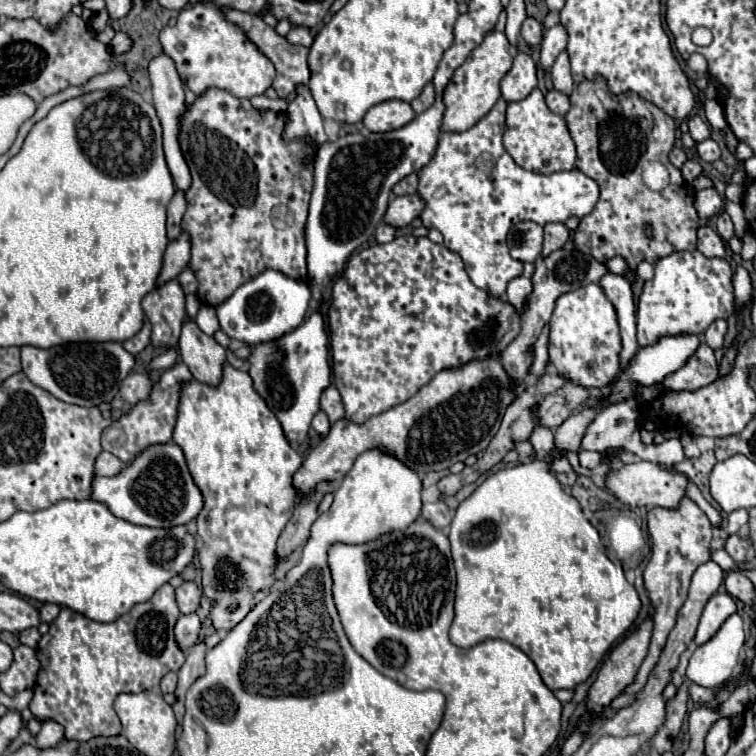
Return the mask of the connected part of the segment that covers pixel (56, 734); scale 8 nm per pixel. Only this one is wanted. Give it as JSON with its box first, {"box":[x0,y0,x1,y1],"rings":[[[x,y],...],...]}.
{"box":[37,721,63,747],"rings":[[[45,721],[37,735],[37,747],[53,747],[59,739],[63,739],[63,727],[57,721]]]}

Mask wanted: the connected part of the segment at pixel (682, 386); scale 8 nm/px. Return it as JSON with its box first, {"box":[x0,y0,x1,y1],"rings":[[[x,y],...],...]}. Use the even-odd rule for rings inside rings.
{"box":[663,343,719,391],"rings":[[[701,343],[681,369],[663,379],[663,385],[665,389],[671,391],[695,391],[697,387],[713,383],[717,375],[719,375],[719,365],[715,361],[713,349],[707,343]]]}

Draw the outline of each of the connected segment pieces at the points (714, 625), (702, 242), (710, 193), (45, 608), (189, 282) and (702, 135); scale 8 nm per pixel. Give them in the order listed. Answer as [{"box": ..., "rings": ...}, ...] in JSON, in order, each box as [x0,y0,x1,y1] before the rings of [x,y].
[{"box":[693,593,737,645],"rings":[[[715,593],[703,609],[703,615],[701,615],[701,621],[699,621],[693,641],[697,645],[707,643],[719,631],[719,627],[725,623],[725,619],[729,615],[733,615],[735,611],[737,611],[735,601],[727,593]]]},{"box":[697,227,725,257],"rings":[[[699,227],[697,233],[697,249],[705,255],[705,257],[725,257],[725,243],[723,239],[711,229],[711,227]]]},{"box":[695,189,723,219],"rings":[[[701,189],[695,197],[695,209],[701,219],[709,219],[723,211],[723,197],[715,189]]]},{"box":[39,603,59,623],"rings":[[[43,603],[41,607],[39,607],[39,615],[41,615],[41,619],[45,621],[45,623],[51,623],[57,615],[59,615],[59,605],[53,605],[53,603]]]},{"box":[177,269,197,293],"rings":[[[185,269],[185,271],[177,277],[177,281],[181,283],[181,287],[183,287],[185,293],[193,293],[193,289],[197,287],[197,279],[195,279],[195,275],[193,275],[191,269]]]},{"box":[687,115,711,143],"rings":[[[691,115],[691,117],[687,119],[687,123],[689,123],[689,133],[691,133],[691,137],[693,137],[693,141],[695,141],[695,143],[705,141],[705,139],[709,139],[709,137],[711,137],[709,125],[707,125],[701,117]]]}]

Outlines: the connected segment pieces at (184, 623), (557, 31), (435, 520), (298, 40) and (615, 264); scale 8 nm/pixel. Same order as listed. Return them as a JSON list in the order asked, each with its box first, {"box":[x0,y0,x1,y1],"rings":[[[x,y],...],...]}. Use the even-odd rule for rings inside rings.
[{"box":[175,613,199,651],"rings":[[[189,613],[189,615],[181,615],[177,619],[177,625],[175,625],[175,641],[177,641],[177,647],[181,651],[187,651],[189,647],[193,647],[197,643],[197,635],[199,635],[199,617],[195,613]]]},{"box":[539,25,565,71],"rings":[[[555,25],[553,29],[549,29],[543,37],[543,43],[541,43],[541,51],[539,51],[539,61],[541,61],[541,67],[545,71],[551,69],[551,65],[555,63],[557,55],[565,49],[565,27],[561,25]]]},{"box":[421,499,453,529],"rings":[[[441,499],[439,501],[433,501],[433,503],[423,503],[421,515],[423,515],[423,519],[427,519],[437,529],[447,527],[451,523],[451,519],[453,519],[449,507]]]},{"box":[286,27,314,47],"rings":[[[292,27],[293,29],[286,35],[286,39],[289,43],[295,45],[303,45],[310,47],[314,38],[310,34],[310,30],[306,27]]]},{"box":[605,257,629,275],"rings":[[[613,257],[613,259],[609,259],[609,261],[605,263],[605,267],[607,267],[609,273],[615,273],[615,275],[623,275],[623,273],[629,271],[625,259],[621,259],[621,257]]]}]

